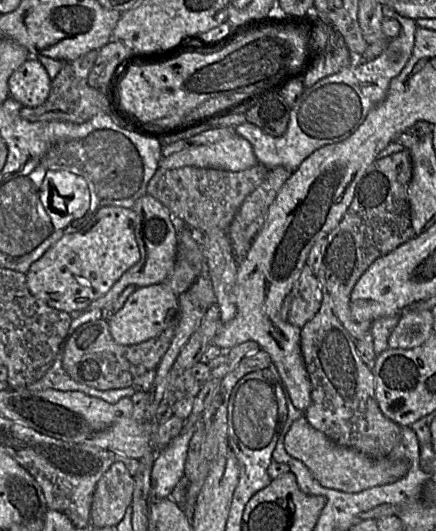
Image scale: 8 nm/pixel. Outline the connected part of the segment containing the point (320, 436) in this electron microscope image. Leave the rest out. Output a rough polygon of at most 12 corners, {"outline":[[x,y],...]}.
{"outline":[[305,416],[285,435],[290,456],[346,493],[394,483],[406,461],[336,444]]}

